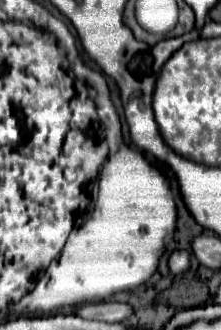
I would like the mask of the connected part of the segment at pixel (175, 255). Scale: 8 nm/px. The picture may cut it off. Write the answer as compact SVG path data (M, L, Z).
M173 251L169 255L169 271L173 275L181 275L183 271L187 271L189 269L189 257L191 257L189 251Z

